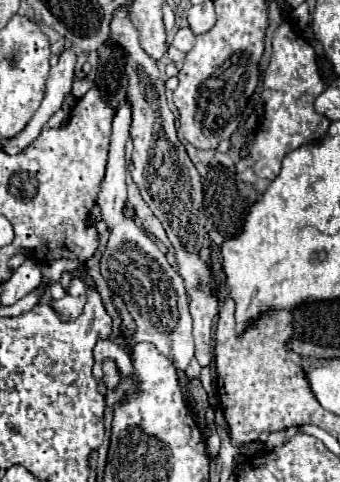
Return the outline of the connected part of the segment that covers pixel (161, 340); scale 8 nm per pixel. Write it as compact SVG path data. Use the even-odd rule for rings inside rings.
M124 104L116 112L116 116L114 116L112 138L110 138L110 158L108 158L104 182L102 182L98 198L96 198L96 204L100 206L100 212L102 212L102 220L104 220L104 224L110 230L110 238L108 238L106 250L104 250L102 260L100 260L100 270L102 270L104 280L110 286L110 290L124 300L124 304L128 306L128 312L132 314L132 318L136 322L136 332L132 336L126 336L128 348L134 348L138 342L150 342L150 344L154 344L158 348L158 352L162 352L166 358L170 358L172 364L178 370L186 370L188 364L190 364L190 360L194 358L194 340L192 340L192 318L190 318L190 312L188 312L188 300L186 300L186 290L184 290L182 278L168 264L168 260L160 252L160 248L142 232L142 228L138 228L136 222L124 214L124 206L126 206L126 160L124 160L124 146L126 146L126 140L130 138L130 134L128 134L128 130L130 130L130 116L132 116L130 104Z

